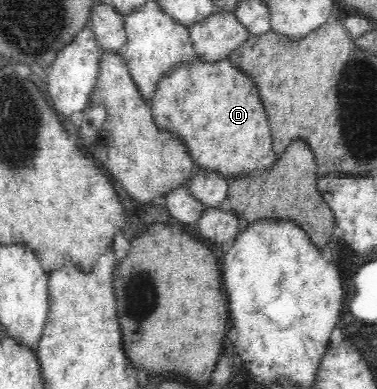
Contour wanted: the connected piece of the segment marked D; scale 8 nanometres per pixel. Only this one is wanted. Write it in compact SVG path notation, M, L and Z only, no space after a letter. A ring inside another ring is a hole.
M200 58L191 59L181 66L174 66L159 82L156 95L152 98L151 114L160 131L170 131L187 148L188 156L196 168L220 173L226 180L232 181L237 175L252 174L258 170L270 170L276 161L272 152L271 132L264 113L263 103L259 99L255 81L229 59L219 62L204 62Z

